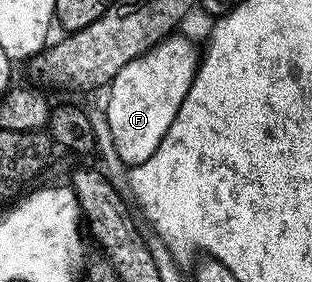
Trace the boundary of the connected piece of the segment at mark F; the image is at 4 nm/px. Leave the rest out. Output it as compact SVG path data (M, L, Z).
M179 35L168 36L145 55L133 58L129 66L121 66L106 89L105 111L113 144L128 166L145 162L145 158L161 146L161 138L165 138L169 126L173 126L173 118L177 118L177 110L181 110L181 102L185 102L185 94L189 94L201 52L198 47L195 49L193 41Z

